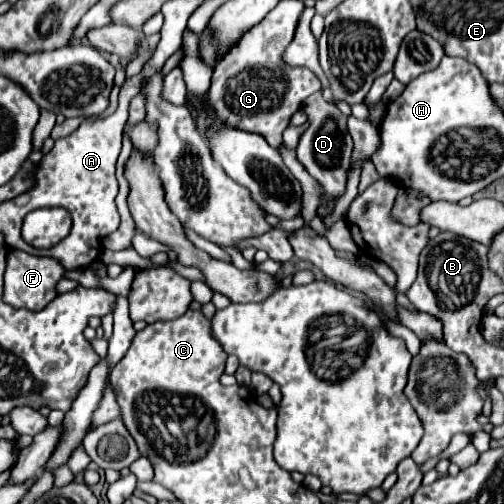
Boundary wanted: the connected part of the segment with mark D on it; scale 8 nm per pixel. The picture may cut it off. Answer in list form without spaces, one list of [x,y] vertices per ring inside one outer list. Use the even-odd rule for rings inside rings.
[[[323,91],[309,95],[305,105],[303,105],[303,111],[307,113],[309,127],[299,137],[297,159],[303,163],[307,173],[315,181],[319,181],[325,197],[331,197],[333,201],[337,201],[345,193],[347,169],[351,165],[351,153],[353,153],[353,139],[347,131],[347,115],[343,115],[337,107],[327,103],[323,99]]]

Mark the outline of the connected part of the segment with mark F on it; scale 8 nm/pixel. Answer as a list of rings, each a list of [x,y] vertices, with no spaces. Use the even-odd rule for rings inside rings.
[[[11,249],[9,257],[7,257],[7,269],[5,269],[3,301],[17,307],[17,309],[21,307],[21,309],[29,309],[29,311],[41,311],[49,301],[53,301],[57,297],[55,285],[63,277],[63,273],[65,273],[65,269],[55,259],[33,257],[29,253],[21,253],[17,249]]]

